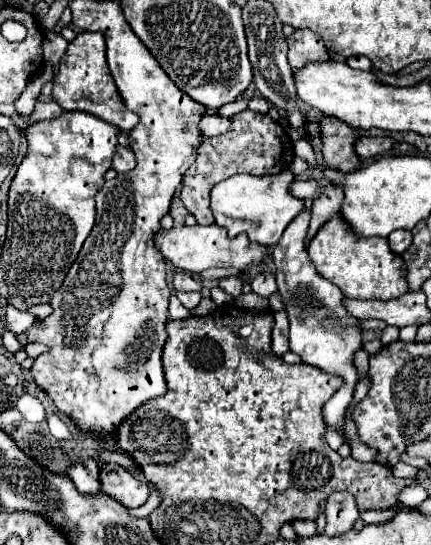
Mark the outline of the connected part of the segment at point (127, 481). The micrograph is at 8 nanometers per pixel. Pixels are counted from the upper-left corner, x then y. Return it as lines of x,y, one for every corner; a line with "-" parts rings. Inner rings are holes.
105,463
101,467
101,485
103,493
113,497
127,509
141,507
149,497
147,483
135,479
117,463

